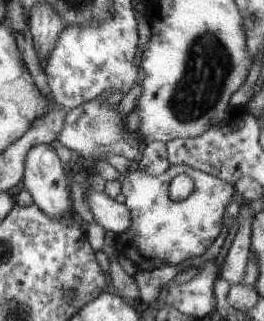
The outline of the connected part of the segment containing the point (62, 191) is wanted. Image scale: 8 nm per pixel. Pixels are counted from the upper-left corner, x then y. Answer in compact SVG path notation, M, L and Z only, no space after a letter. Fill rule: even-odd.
M49 145L31 146L24 154L24 170L20 187L25 188L32 197L32 203L37 205L51 221L59 221L63 217L73 215L69 189L63 174L63 167L55 150Z

